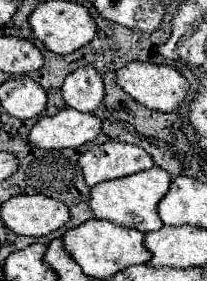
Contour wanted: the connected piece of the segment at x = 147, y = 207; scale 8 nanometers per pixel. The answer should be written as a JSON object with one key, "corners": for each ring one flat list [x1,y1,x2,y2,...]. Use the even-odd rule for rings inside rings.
{"corners":[[152,167,148,171,140,171,134,175,120,177,120,179,110,179,110,181,98,183,96,187,90,189,88,207,96,219,108,219,108,221,124,225,124,227,134,227,142,233,156,231,162,227,162,221,156,213,156,205,166,195,170,181,172,181,170,175,160,167]]}

